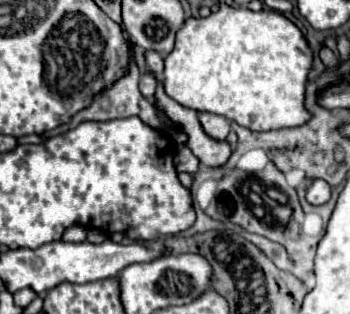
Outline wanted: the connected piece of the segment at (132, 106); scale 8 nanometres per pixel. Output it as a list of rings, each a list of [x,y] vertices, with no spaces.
[[[123,30],[123,36],[125,36],[125,42],[127,42],[127,46],[129,46],[129,54],[131,54],[131,60],[129,60],[129,64],[127,64],[127,74],[125,76],[121,76],[119,80],[115,80],[107,90],[103,90],[103,92],[99,92],[95,98],[93,98],[93,102],[87,106],[87,108],[83,108],[83,110],[79,110],[69,122],[65,122],[65,124],[61,124],[61,126],[57,126],[55,130],[51,130],[51,132],[45,132],[45,134],[41,134],[43,138],[49,138],[49,136],[55,136],[55,134],[61,134],[61,132],[67,132],[67,130],[71,130],[75,124],[79,124],[79,122],[83,122],[83,120],[113,120],[113,118],[127,118],[127,116],[139,116],[143,122],[147,122],[149,126],[153,126],[153,128],[157,128],[157,130],[163,130],[163,126],[161,126],[161,122],[157,120],[157,114],[155,114],[155,108],[153,108],[153,104],[149,102],[149,100],[145,100],[143,98],[143,94],[139,92],[139,68],[137,68],[137,64],[135,64],[135,60],[133,60],[133,48],[131,48],[131,38],[129,38],[129,34]]]

